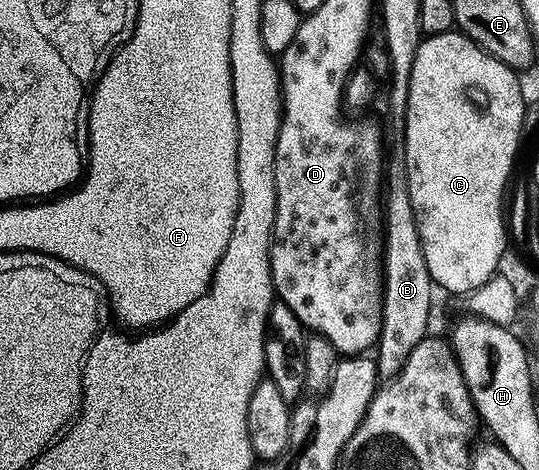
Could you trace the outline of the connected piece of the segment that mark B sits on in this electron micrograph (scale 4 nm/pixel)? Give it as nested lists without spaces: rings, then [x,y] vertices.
[[[401,154],[389,156],[384,167],[384,179],[388,186],[384,191],[384,203],[386,199],[386,248],[382,251],[382,263],[380,259],[380,290],[382,293],[382,324],[376,344],[376,362],[378,364],[379,380],[389,381],[398,376],[400,369],[404,369],[404,361],[408,361],[408,353],[420,345],[422,339],[427,338],[430,327],[430,306],[434,303],[434,291],[436,284],[428,273],[428,261],[424,261],[424,249],[422,238],[418,232],[418,222],[414,216],[414,206],[410,200],[410,190],[405,185],[406,173],[404,159]]]

